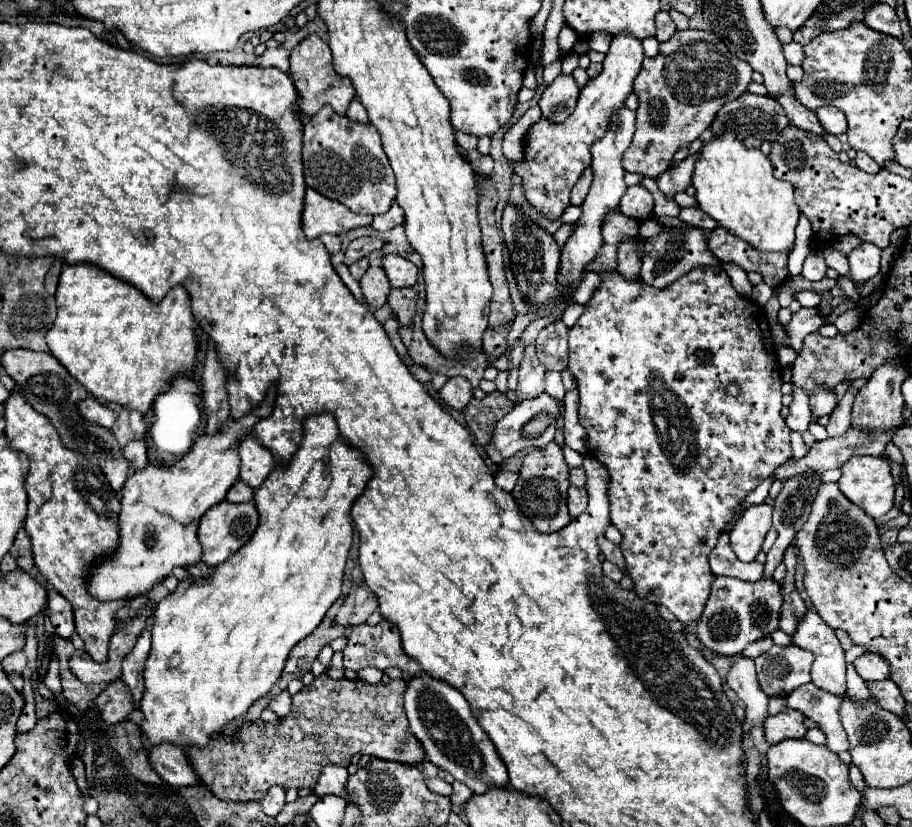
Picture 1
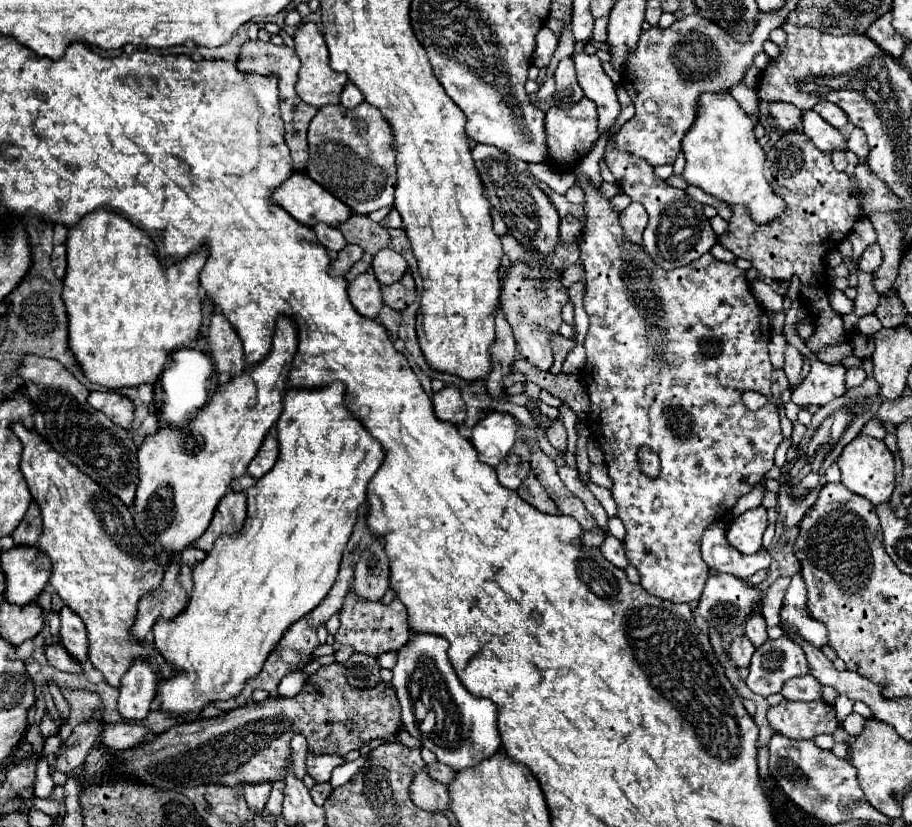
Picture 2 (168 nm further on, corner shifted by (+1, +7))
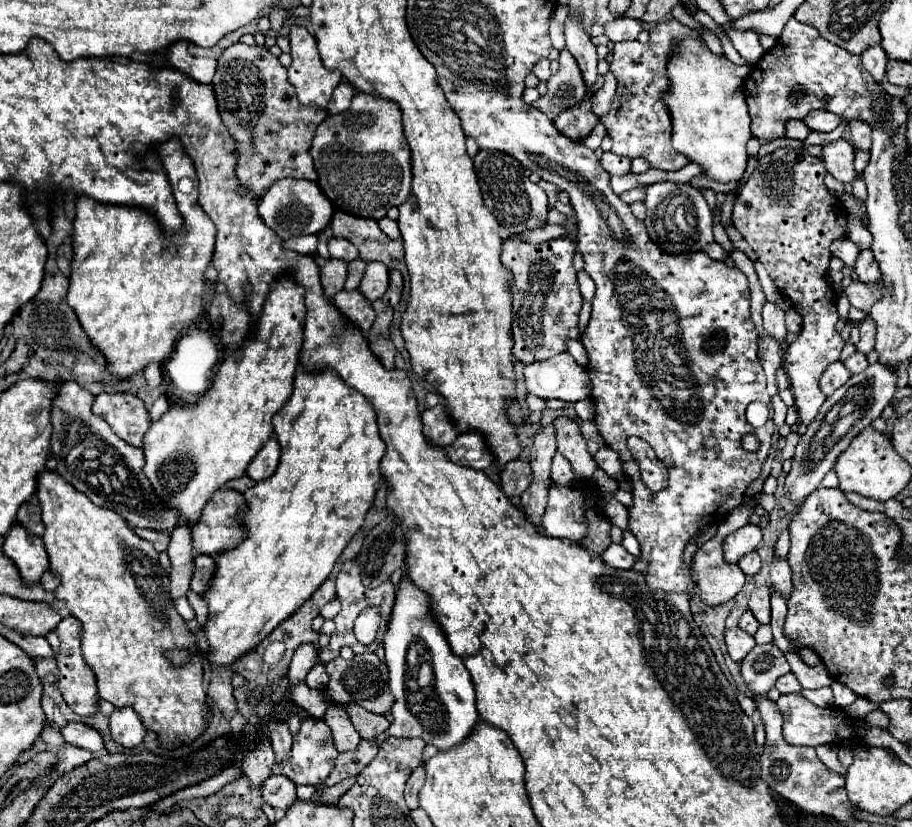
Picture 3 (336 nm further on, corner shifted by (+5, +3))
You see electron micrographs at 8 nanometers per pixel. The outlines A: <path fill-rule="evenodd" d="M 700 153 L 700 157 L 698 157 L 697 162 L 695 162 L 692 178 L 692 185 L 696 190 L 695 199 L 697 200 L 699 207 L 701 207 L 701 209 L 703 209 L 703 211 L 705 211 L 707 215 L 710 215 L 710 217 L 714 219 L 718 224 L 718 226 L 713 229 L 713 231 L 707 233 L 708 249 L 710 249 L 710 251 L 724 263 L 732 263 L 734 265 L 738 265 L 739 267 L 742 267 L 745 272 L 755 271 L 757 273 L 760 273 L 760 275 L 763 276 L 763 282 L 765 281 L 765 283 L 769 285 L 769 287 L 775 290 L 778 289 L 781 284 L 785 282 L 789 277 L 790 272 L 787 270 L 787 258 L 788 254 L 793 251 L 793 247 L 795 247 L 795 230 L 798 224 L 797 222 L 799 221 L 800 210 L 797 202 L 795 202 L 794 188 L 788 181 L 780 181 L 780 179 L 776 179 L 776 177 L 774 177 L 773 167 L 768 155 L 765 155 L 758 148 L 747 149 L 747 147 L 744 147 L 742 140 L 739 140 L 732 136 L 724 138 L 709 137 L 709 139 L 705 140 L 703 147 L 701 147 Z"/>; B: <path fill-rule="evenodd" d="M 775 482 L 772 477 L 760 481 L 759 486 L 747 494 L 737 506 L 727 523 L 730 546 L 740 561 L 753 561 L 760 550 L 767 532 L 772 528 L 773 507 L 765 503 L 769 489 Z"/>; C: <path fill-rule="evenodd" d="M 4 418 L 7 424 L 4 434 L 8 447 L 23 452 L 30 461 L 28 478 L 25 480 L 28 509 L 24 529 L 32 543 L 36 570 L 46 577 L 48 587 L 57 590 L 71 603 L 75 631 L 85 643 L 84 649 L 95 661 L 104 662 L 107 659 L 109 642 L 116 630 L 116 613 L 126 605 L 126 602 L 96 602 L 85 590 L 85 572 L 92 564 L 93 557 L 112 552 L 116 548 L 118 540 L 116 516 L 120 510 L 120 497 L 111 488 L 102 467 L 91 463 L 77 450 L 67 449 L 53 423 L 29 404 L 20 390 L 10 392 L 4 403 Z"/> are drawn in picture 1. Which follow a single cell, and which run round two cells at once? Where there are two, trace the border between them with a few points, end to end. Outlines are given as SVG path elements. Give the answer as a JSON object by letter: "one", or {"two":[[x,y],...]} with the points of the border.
{"A":{"two":[[718,226],[765,253],[787,254]]},"B":{"two":[[763,502],[750,505],[738,518],[730,532]]},"C":"one"}

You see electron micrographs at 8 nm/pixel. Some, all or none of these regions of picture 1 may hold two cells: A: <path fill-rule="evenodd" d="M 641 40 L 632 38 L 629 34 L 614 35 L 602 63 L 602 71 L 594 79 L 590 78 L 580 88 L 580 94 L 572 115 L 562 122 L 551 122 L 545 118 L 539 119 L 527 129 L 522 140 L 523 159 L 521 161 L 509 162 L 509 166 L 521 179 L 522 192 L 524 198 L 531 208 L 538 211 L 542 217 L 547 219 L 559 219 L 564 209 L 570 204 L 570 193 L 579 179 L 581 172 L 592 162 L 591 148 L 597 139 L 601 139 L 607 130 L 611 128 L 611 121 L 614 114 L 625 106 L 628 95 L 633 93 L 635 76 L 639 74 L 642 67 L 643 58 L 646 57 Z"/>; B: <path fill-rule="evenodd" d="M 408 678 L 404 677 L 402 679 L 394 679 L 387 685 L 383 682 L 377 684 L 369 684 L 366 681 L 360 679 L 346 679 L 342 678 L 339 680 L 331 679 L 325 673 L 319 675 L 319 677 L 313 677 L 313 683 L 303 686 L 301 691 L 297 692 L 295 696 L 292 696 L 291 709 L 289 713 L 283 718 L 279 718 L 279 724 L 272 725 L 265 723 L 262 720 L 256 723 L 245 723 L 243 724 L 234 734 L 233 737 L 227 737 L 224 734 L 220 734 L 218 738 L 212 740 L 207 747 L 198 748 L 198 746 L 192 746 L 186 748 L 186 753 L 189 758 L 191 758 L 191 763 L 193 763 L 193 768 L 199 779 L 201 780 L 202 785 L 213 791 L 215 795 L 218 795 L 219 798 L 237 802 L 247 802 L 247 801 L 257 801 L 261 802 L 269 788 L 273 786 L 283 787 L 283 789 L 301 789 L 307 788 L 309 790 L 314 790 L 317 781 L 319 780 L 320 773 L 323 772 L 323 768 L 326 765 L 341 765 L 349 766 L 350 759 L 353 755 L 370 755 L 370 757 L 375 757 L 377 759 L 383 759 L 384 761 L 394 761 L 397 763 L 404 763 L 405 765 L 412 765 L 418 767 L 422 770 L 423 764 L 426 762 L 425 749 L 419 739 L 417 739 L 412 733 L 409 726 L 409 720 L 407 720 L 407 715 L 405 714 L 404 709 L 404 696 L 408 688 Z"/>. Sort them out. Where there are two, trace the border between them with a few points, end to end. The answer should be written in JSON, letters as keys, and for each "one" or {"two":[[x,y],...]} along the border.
{"A":"one","B":"one"}

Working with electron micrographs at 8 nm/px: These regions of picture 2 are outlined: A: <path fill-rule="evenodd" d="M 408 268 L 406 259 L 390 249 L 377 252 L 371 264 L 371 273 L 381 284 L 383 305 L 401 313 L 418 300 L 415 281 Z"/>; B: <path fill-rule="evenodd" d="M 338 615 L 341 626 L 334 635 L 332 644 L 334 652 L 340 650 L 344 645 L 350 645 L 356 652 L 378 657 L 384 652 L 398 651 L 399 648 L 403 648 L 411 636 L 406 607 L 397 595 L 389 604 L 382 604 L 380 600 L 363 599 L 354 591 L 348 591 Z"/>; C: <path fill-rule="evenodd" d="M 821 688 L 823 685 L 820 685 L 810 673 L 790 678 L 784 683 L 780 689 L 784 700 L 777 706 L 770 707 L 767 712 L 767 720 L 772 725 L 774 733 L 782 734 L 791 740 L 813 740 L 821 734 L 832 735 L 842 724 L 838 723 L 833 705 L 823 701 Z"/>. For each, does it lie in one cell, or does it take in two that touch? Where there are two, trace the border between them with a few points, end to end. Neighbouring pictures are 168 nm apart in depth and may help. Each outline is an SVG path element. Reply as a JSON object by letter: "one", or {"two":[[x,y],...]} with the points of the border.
{"A":{"two":[[406,270],[394,283],[381,286]]},"B":"one","C":{"two":[[784,699],[801,701],[822,700]]}}

